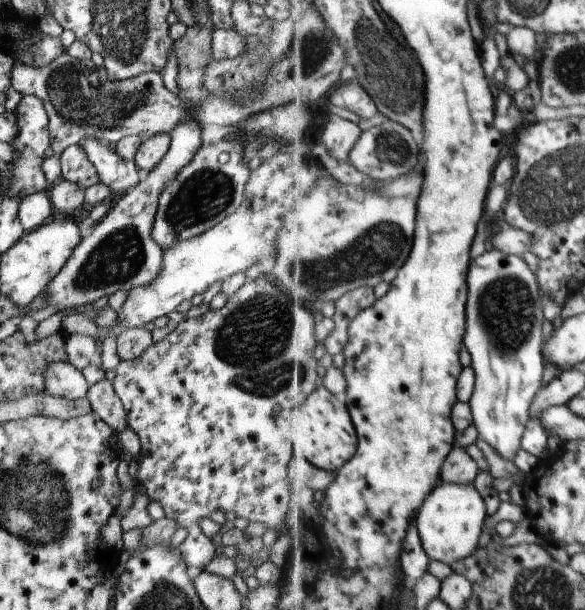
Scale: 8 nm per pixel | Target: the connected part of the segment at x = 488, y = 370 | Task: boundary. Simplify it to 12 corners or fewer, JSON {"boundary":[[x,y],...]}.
{"boundary":[[535,267],[468,272],[480,438],[514,460],[543,388]]}

